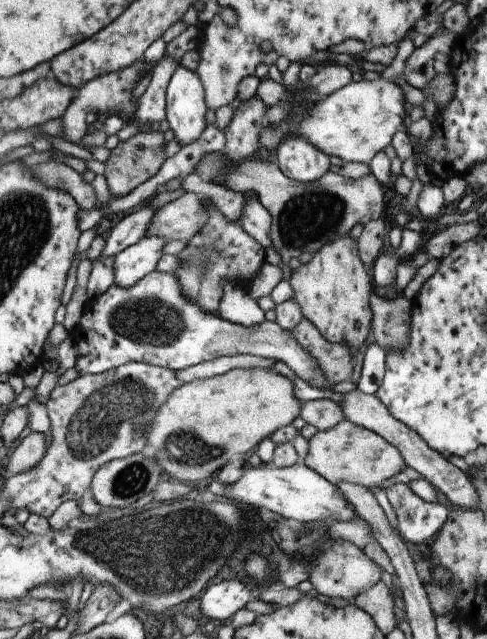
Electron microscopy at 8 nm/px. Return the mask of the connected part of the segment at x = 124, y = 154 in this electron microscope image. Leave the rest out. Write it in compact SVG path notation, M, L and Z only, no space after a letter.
M140 129L136 135L132 135L126 141L120 141L112 151L110 151L110 159L104 163L104 177L106 177L106 185L110 189L110 197L126 197L130 191L134 191L140 183L144 183L146 179L154 177L162 163L166 161L164 157L164 137L158 129Z

